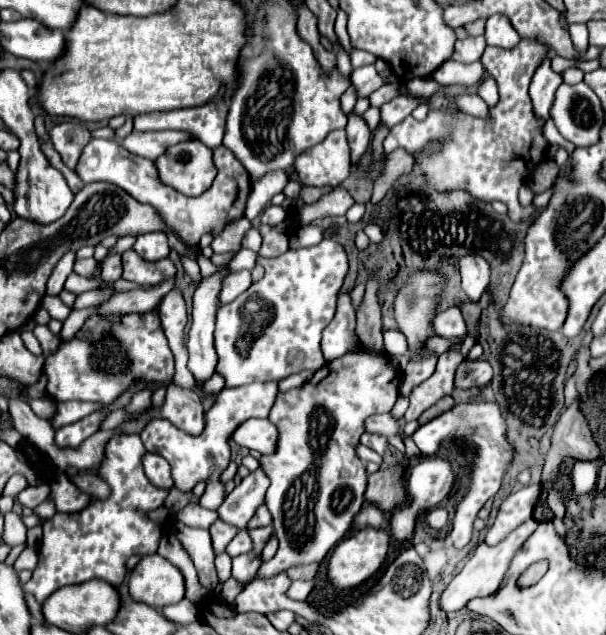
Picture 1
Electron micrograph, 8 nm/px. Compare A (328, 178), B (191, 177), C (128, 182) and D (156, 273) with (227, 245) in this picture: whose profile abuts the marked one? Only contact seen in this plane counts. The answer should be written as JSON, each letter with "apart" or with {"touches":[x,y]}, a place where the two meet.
{"A":"apart","B":"apart","C":{"touches":[229,223]},"D":"apart"}

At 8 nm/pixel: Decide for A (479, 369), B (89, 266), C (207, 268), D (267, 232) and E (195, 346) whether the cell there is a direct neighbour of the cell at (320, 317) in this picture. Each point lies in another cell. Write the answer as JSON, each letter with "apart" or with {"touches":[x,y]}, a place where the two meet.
{"A":"apart","B":"apart","C":"apart","D":{"touches":[273,257]},"E":{"touches":[213,339]}}

